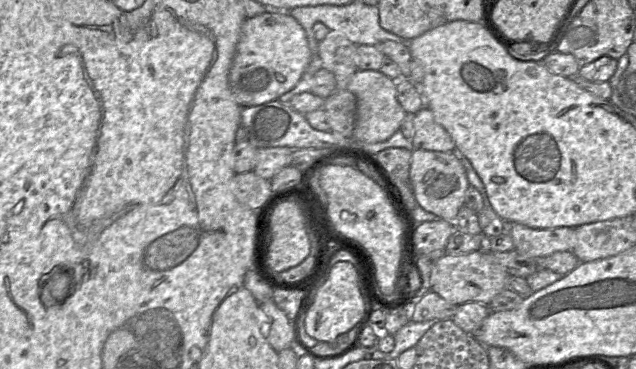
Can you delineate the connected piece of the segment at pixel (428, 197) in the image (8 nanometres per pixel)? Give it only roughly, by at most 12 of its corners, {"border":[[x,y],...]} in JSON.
{"border":[[414,149],[417,203],[454,222],[469,187],[452,152]]}

